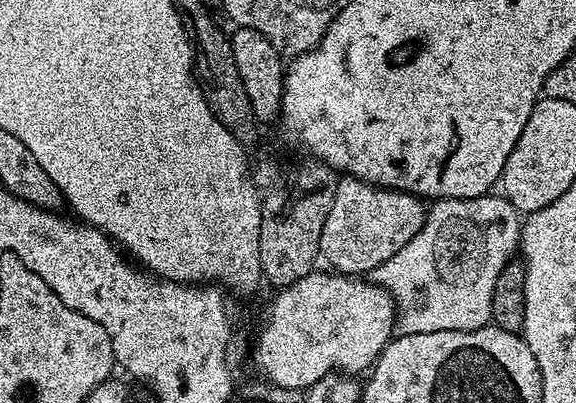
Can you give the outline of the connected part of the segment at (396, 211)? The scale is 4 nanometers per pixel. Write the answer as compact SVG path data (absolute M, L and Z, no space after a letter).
M351 174L345 175L337 179L334 202L330 202L330 214L326 214L326 222L322 226L320 255L325 261L328 259L329 269L353 278L363 277L382 266L386 258L394 258L394 254L398 254L398 250L402 250L402 246L406 246L406 242L410 242L418 230L422 230L425 211L425 201L419 196L396 192L392 188L377 188L365 180L355 180Z

